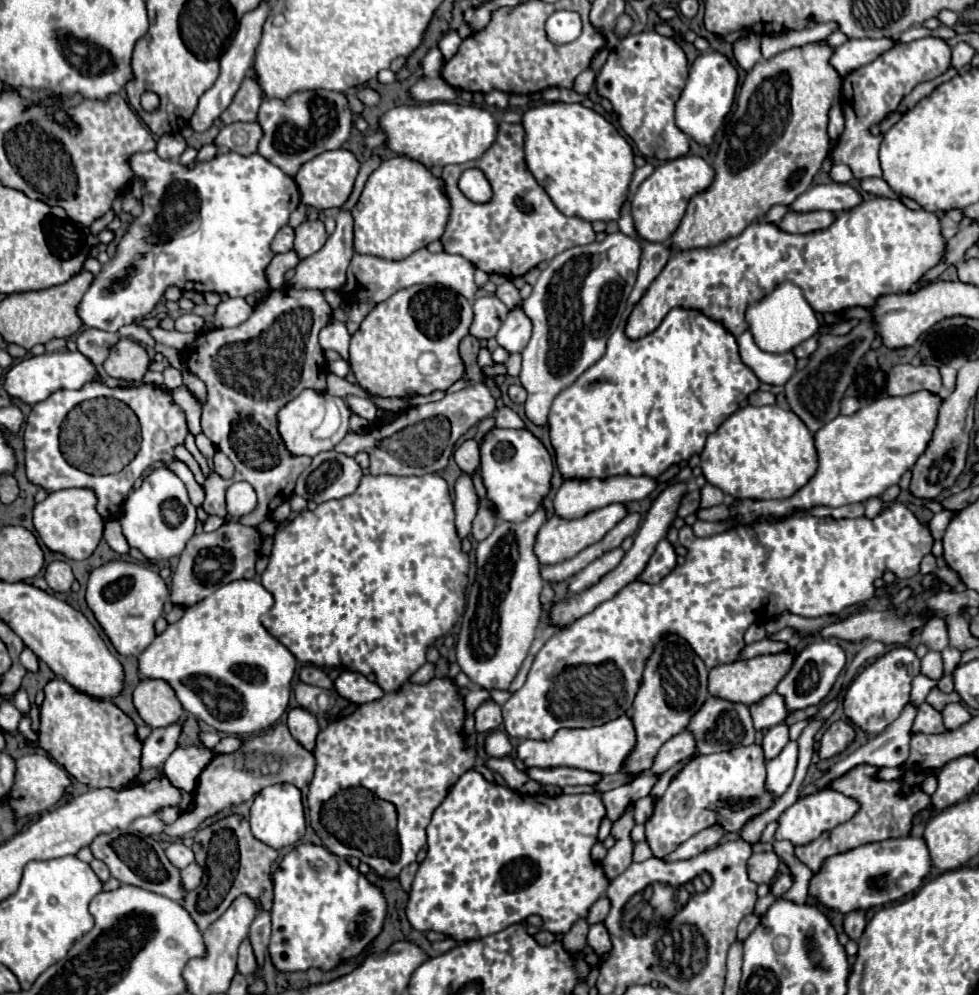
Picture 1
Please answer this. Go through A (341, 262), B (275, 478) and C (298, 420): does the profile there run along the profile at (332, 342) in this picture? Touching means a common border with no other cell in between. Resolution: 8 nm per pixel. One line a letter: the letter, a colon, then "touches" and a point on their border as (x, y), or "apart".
A: apart
B: touches (318, 337)
C: apart

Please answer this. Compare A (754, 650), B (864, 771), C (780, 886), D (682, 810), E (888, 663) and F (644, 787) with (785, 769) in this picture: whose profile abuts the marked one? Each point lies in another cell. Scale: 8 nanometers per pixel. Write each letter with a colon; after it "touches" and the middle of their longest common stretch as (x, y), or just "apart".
A: apart
B: apart
C: apart
D: touches (764, 782)
E: apart
F: apart

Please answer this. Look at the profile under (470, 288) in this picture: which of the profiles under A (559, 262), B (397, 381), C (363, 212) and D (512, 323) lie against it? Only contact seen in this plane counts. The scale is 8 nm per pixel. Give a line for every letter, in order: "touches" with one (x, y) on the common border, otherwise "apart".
A: apart
B: touches (425, 284)
C: touches (390, 259)
D: apart

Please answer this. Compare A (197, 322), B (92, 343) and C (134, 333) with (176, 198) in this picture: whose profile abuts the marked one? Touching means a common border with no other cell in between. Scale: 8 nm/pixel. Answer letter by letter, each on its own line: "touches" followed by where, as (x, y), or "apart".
A: apart
B: touches (100, 330)
C: touches (127, 324)

